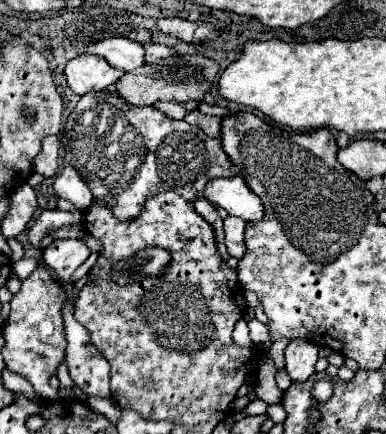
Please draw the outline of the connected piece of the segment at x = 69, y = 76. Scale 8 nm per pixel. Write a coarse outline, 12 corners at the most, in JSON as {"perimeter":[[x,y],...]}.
{"perimeter":[[82,54],[64,68],[78,96],[116,84],[124,70]]}

